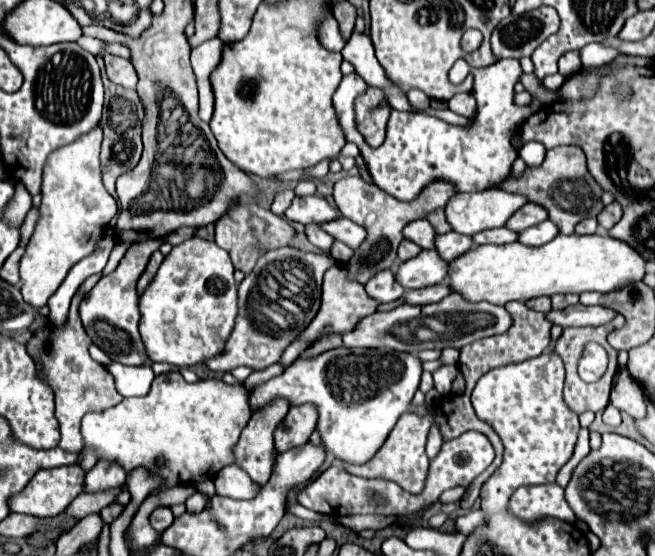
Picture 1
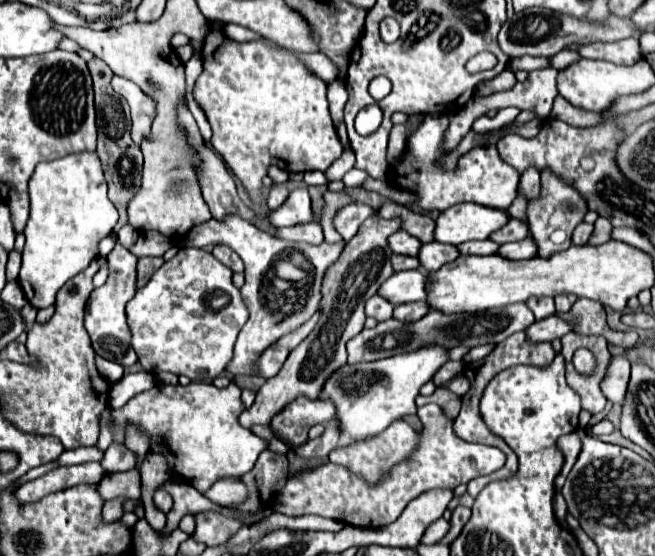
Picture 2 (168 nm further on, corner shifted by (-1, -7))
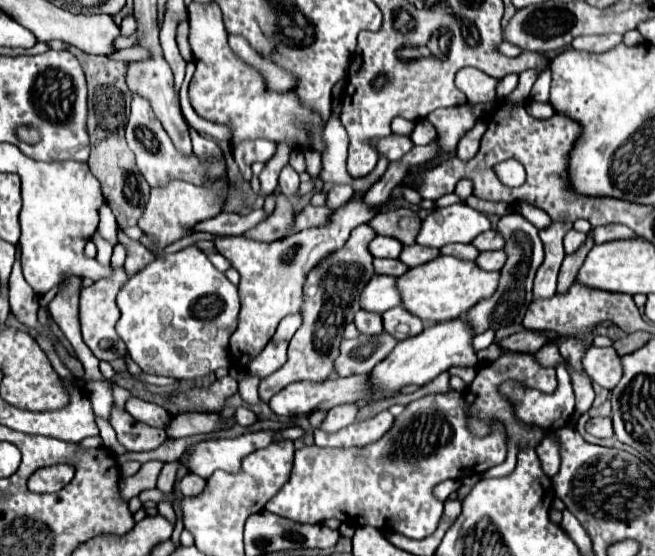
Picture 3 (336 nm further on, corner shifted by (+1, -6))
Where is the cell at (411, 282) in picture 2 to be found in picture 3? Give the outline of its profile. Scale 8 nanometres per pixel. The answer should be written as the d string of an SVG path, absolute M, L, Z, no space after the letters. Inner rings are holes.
M373 276L371 282L363 288L359 296L361 310L373 312L373 314L383 314L389 308L399 306L399 290L395 290L395 278L387 276Z

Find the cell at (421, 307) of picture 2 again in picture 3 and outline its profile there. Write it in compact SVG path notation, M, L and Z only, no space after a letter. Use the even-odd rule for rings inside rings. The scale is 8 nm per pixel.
M395 306L395 308L387 310L387 312L383 312L381 320L383 320L385 332L391 334L397 340L405 340L409 336L417 336L425 328L425 324L419 322L419 318L415 318L413 314L407 314L403 310L403 306Z

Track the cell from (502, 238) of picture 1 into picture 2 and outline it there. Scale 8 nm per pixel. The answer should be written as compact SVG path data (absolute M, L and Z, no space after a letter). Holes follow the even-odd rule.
M483 239L483 241L461 243L461 245L457 245L457 249L461 251L461 255L493 255L499 249L499 243L495 243L491 239Z

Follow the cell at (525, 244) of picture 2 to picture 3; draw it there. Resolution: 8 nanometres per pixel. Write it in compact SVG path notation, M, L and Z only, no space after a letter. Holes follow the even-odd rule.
M497 250L497 252L481 252L477 258L475 258L475 264L481 268L481 270L501 270L503 268L503 262L505 262L505 254L503 250Z

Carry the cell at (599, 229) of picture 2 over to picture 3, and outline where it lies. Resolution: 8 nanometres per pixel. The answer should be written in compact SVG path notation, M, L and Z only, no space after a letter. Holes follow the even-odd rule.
M589 234L587 242L581 246L581 250L577 250L575 254L571 254L571 256L567 256L563 260L563 266L559 270L559 280L557 280L557 292L561 292L561 294L567 292L567 288L571 286L571 282L575 282L575 276L577 276L581 264L585 262L585 256L587 256L587 252L591 248L593 248L593 238Z

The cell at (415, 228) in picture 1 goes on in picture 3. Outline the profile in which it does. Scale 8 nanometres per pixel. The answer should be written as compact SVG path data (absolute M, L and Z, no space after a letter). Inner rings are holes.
M375 236L369 242L369 252L373 258L399 258L403 244L395 238L387 238L387 236Z

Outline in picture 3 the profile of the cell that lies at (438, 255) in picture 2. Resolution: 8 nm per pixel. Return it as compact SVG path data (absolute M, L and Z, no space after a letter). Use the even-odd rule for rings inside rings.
M413 244L413 246L403 246L403 250L399 254L399 260L405 262L409 268L413 268L413 266L425 264L425 262L437 258L437 256L439 256L439 250L431 250L431 248Z

